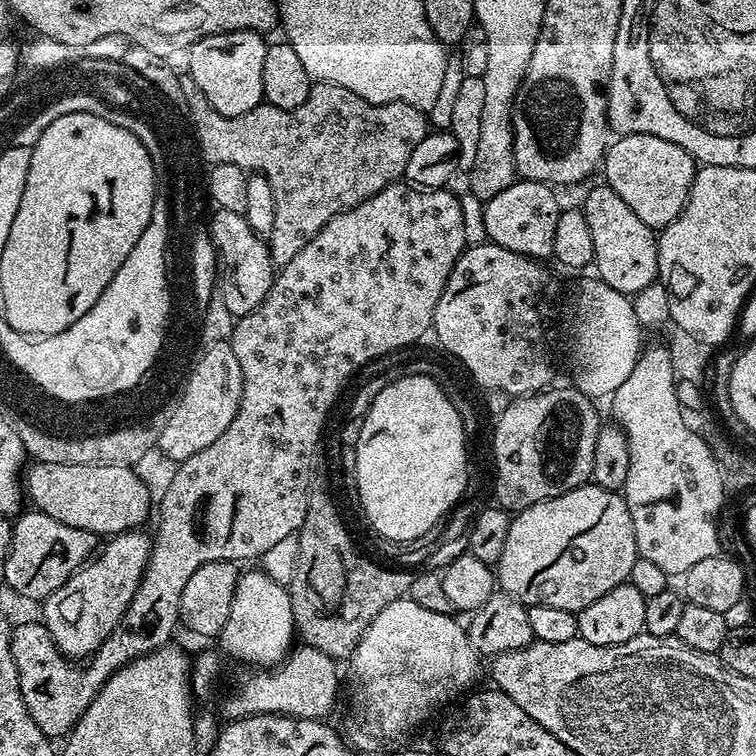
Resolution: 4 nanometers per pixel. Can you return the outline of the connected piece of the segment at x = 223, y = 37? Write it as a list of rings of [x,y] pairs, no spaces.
[[[234,30],[222,34],[210,34],[203,36],[198,42],[194,42],[186,53],[188,59],[187,75],[206,94],[206,102],[218,110],[223,116],[241,116],[246,110],[254,110],[264,100],[264,87],[262,86],[262,66],[266,63],[266,50],[268,44],[265,37],[258,32],[250,30]]]

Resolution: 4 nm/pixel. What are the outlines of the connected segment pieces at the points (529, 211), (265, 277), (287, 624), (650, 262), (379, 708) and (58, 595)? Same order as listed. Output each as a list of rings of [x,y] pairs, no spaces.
[[[517,178],[510,186],[506,186],[506,190],[502,190],[502,194],[485,200],[484,221],[488,240],[506,250],[514,250],[514,254],[529,256],[531,260],[547,261],[554,250],[554,229],[558,226],[558,218],[562,211],[562,204],[556,201],[556,196],[552,192],[555,191],[542,182]]]
[[[216,210],[212,214],[214,222],[207,224],[207,229],[211,233],[218,265],[218,300],[220,296],[225,310],[233,312],[233,317],[239,318],[248,312],[253,312],[259,304],[263,304],[264,299],[268,296],[268,291],[272,289],[272,283],[276,281],[277,269],[272,263],[272,250],[266,243],[265,237],[251,228],[243,214],[230,210]]]
[[[257,570],[257,572],[245,571],[241,575],[234,602],[230,606],[230,618],[226,618],[226,626],[222,626],[218,637],[220,648],[228,656],[233,656],[236,660],[248,664],[244,666],[276,666],[288,655],[293,647],[296,623],[292,617],[292,594],[285,585],[274,582],[267,572]]]
[[[600,182],[584,196],[582,211],[586,226],[590,226],[590,238],[594,242],[595,275],[603,280],[606,286],[613,287],[622,295],[633,297],[637,292],[646,290],[646,286],[657,283],[660,267],[656,249],[657,233],[607,183]]]
[[[409,598],[390,602],[390,606],[370,622],[366,634],[347,661],[352,671],[352,716],[345,718],[342,732],[357,753],[376,752],[383,744],[396,744],[406,739],[443,704],[473,687],[471,684],[480,672],[481,657],[474,650],[465,625],[459,624],[455,615],[447,616],[444,612],[435,612],[434,608],[420,606]]]
[[[144,530],[119,532],[117,536],[105,539],[88,563],[43,600],[42,623],[50,630],[50,638],[54,638],[63,656],[87,658],[110,638],[138,590],[151,550],[152,536]]]

